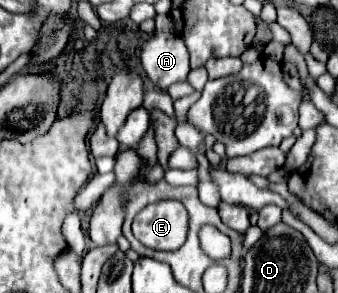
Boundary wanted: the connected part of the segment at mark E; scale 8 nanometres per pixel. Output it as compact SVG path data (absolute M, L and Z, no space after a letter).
M182 202L148 204L132 222L134 236L152 250L178 250L188 234L188 212Z

